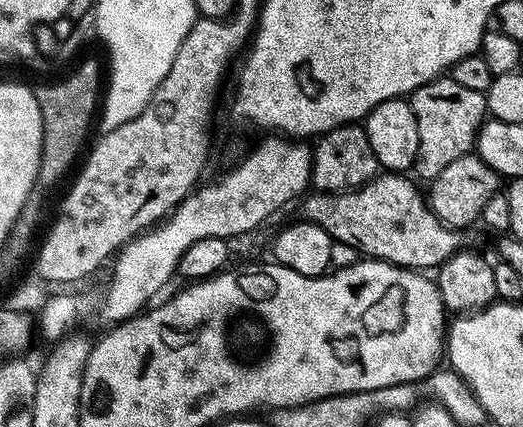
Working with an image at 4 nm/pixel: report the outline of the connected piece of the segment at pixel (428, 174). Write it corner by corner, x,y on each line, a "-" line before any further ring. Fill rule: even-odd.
443,75
409,94
412,115
418,132
418,158
413,172
418,172
426,183
431,183
446,167
469,154
475,148
479,132
487,120
487,94
468,91
460,87
453,76

